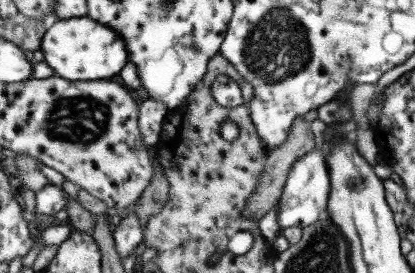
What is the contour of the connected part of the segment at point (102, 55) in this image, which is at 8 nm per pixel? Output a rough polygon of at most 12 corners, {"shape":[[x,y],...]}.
{"shape":[[88,16],[51,20],[39,49],[71,82],[119,74],[123,38]]}

